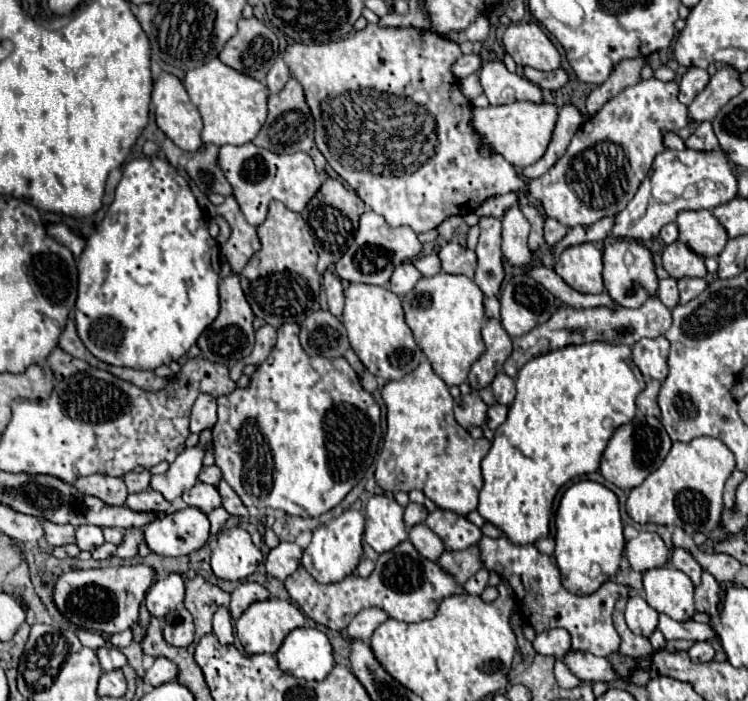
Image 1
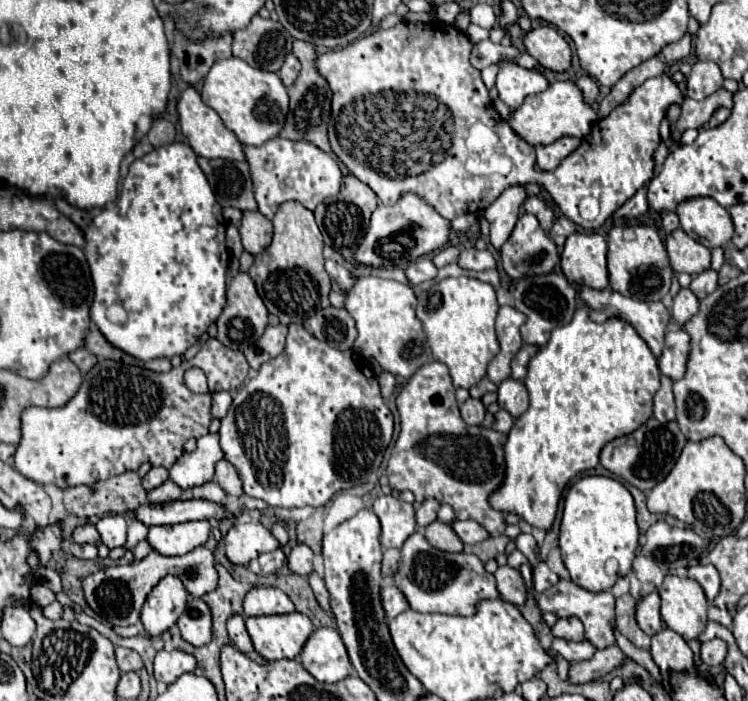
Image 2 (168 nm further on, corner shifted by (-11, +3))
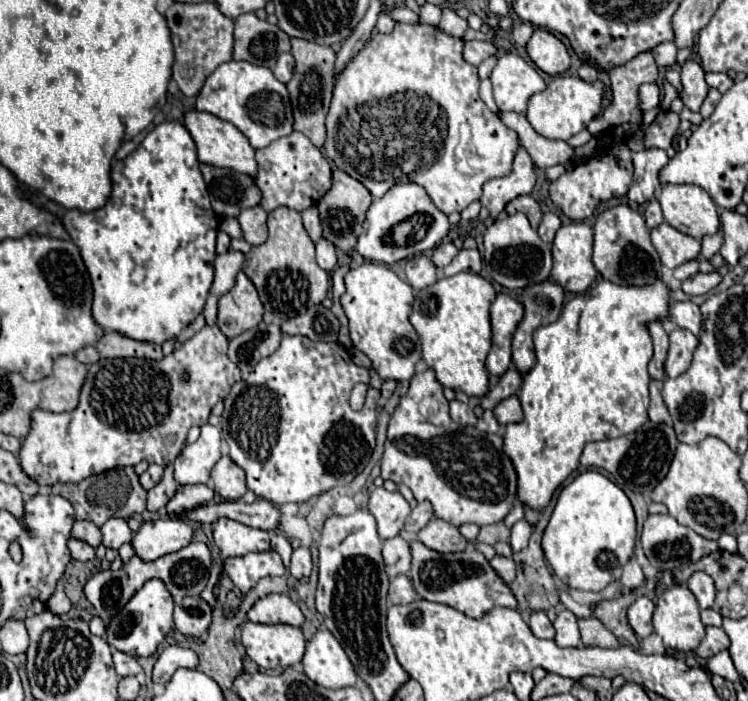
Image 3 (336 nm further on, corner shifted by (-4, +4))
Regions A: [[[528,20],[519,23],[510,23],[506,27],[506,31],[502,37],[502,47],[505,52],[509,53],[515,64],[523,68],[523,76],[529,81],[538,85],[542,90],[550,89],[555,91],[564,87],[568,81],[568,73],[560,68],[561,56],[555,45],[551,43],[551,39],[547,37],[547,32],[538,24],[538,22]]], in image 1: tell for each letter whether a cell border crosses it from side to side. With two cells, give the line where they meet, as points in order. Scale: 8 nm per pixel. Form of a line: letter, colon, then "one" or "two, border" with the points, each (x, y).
A: two, border (523, 68), (526, 65), (545, 71), (559, 68)

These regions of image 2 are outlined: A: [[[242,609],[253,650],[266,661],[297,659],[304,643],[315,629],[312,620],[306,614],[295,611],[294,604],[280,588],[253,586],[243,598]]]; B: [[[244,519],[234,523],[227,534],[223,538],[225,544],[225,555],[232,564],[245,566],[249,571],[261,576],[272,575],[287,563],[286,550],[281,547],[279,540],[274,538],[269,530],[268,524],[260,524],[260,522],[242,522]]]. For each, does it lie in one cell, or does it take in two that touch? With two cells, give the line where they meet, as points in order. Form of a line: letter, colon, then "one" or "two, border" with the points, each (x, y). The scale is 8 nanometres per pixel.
A: two, border (295, 611), (270, 614), (245, 617)
B: two, border (281, 548), (278, 547), (274, 551), (261, 553), (247, 567)

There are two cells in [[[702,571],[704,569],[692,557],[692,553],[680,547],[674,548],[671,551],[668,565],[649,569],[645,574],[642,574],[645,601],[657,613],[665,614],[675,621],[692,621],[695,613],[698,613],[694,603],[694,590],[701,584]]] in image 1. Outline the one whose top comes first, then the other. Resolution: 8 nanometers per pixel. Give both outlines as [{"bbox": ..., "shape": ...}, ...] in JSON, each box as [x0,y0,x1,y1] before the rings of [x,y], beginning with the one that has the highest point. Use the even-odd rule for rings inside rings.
[{"bbox":[669,547,704,588],"shape":[[[680,547],[674,548],[674,550],[671,551],[669,564],[689,576],[695,588],[701,584],[702,571],[704,571],[704,569],[702,569],[701,565],[697,563],[697,560],[692,557],[692,553]]]},{"bbox":[642,564,698,622],"shape":[[[671,564],[649,569],[642,574],[642,584],[645,601],[657,613],[679,622],[692,621],[695,613],[698,613],[693,582]]]}]

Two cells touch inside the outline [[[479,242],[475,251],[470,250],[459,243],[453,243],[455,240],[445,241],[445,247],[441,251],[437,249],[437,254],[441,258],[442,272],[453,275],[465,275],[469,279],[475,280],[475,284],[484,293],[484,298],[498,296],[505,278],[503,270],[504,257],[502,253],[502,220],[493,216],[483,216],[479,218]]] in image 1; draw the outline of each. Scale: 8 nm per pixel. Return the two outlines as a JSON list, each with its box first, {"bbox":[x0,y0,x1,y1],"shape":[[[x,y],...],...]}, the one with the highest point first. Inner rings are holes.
[{"bbox":[475,216,505,298],"shape":[[[493,216],[479,218],[479,242],[477,243],[477,265],[475,284],[484,293],[484,298],[498,296],[505,278],[502,253],[502,220]]]},{"bbox":[437,240,477,280],"shape":[[[455,240],[445,241],[445,247],[441,251],[437,249],[437,254],[441,258],[442,272],[453,275],[465,275],[474,280],[474,273],[477,265],[476,251],[470,250]]]}]

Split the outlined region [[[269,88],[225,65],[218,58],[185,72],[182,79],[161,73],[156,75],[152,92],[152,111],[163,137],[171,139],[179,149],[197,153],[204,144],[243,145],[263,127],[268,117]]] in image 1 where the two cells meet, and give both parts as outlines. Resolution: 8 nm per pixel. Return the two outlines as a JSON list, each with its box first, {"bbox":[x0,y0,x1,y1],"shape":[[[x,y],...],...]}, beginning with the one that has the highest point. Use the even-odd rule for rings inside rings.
[{"bbox":[182,58,270,147],"shape":[[[218,58],[190,69],[185,72],[182,79],[191,103],[197,107],[201,115],[204,144],[221,147],[253,142],[253,138],[257,136],[268,117],[270,91],[266,82],[239,73]]]},{"bbox":[152,73,204,153],"shape":[[[161,73],[156,75],[152,92],[152,111],[156,117],[158,129],[163,137],[171,139],[179,149],[197,153],[204,146],[202,140],[203,122],[197,107],[191,103],[189,94],[184,87],[181,77],[177,79],[171,73]]]}]

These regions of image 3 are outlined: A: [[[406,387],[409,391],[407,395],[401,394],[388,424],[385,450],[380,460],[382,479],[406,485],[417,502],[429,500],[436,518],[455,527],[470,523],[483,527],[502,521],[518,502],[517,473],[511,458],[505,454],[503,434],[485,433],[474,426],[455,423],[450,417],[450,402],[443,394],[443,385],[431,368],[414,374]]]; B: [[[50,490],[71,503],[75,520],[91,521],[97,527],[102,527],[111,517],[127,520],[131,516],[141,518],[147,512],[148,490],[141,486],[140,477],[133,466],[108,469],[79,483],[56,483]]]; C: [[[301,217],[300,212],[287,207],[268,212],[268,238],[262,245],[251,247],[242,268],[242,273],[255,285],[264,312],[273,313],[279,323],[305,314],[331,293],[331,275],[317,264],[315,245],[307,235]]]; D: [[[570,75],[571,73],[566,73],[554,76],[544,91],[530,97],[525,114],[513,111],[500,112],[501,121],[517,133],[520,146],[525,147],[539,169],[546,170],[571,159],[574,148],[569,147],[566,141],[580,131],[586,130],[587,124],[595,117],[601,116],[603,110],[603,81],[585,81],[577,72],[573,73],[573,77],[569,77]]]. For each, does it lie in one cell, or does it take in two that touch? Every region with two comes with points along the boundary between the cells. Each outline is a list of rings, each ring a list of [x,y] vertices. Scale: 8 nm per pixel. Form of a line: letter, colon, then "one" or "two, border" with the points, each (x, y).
A: one
B: one
C: one
D: two, border (525, 114), (528, 122), (540, 134), (565, 142)

